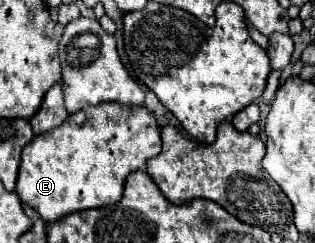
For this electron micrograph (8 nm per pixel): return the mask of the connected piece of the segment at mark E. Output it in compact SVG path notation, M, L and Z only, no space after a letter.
M102 103L82 109L58 125L58 129L36 135L26 149L22 149L22 161L16 181L16 193L22 203L40 213L46 223L54 223L64 215L86 211L94 207L114 205L122 199L124 181L132 171L144 169L146 161L160 153L160 131L154 115L146 107L126 107L118 103Z

